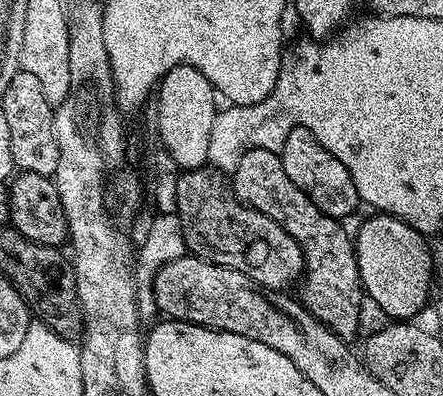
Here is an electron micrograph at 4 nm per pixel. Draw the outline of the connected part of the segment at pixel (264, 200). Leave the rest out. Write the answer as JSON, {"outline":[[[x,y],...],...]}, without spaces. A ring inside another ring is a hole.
{"outline":[[[247,149],[242,155],[242,159],[238,159],[238,167],[236,170],[230,174],[230,188],[243,205],[248,205],[251,209],[257,209],[258,212],[264,213],[270,219],[274,219],[274,223],[278,223],[278,227],[282,227],[282,231],[286,231],[299,243],[300,251],[304,256],[304,271],[302,274],[304,286],[300,289],[300,297],[304,300],[303,308],[311,313],[320,324],[326,326],[331,333],[337,333],[343,341],[351,342],[353,340],[352,336],[360,329],[360,304],[365,304],[366,297],[362,292],[362,286],[360,284],[360,272],[358,271],[358,263],[356,262],[356,247],[350,233],[347,233],[340,226],[343,224],[337,218],[326,215],[318,207],[314,207],[314,203],[310,203],[310,199],[306,199],[306,195],[302,191],[298,191],[298,187],[294,187],[294,183],[290,183],[290,175],[286,175],[286,167],[282,167],[282,159],[280,158],[279,152],[275,149]]]}

